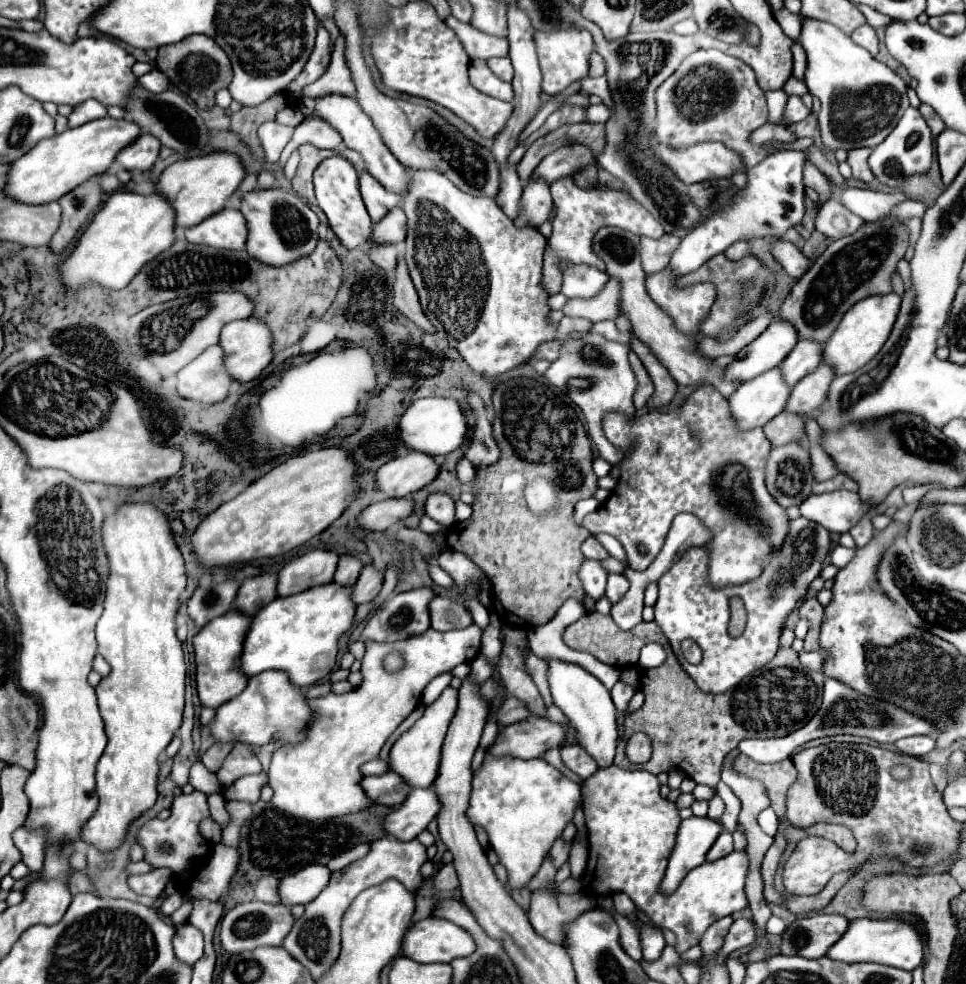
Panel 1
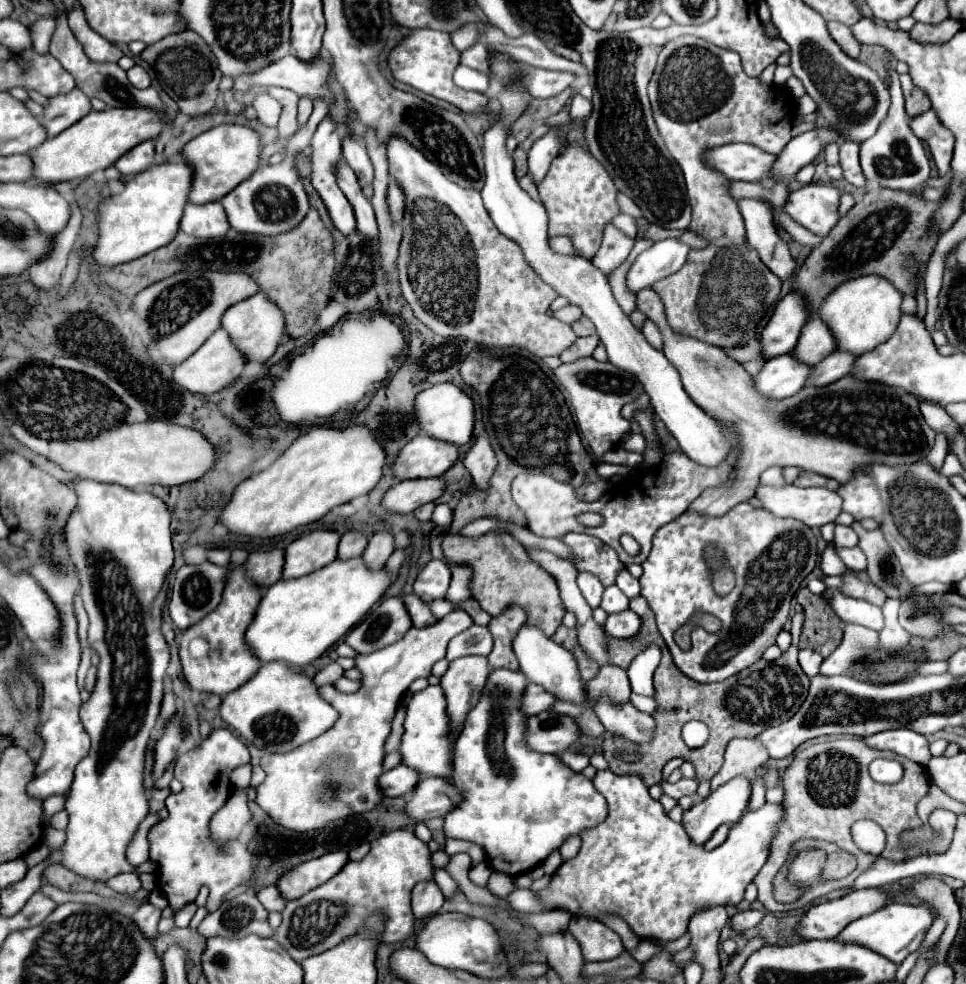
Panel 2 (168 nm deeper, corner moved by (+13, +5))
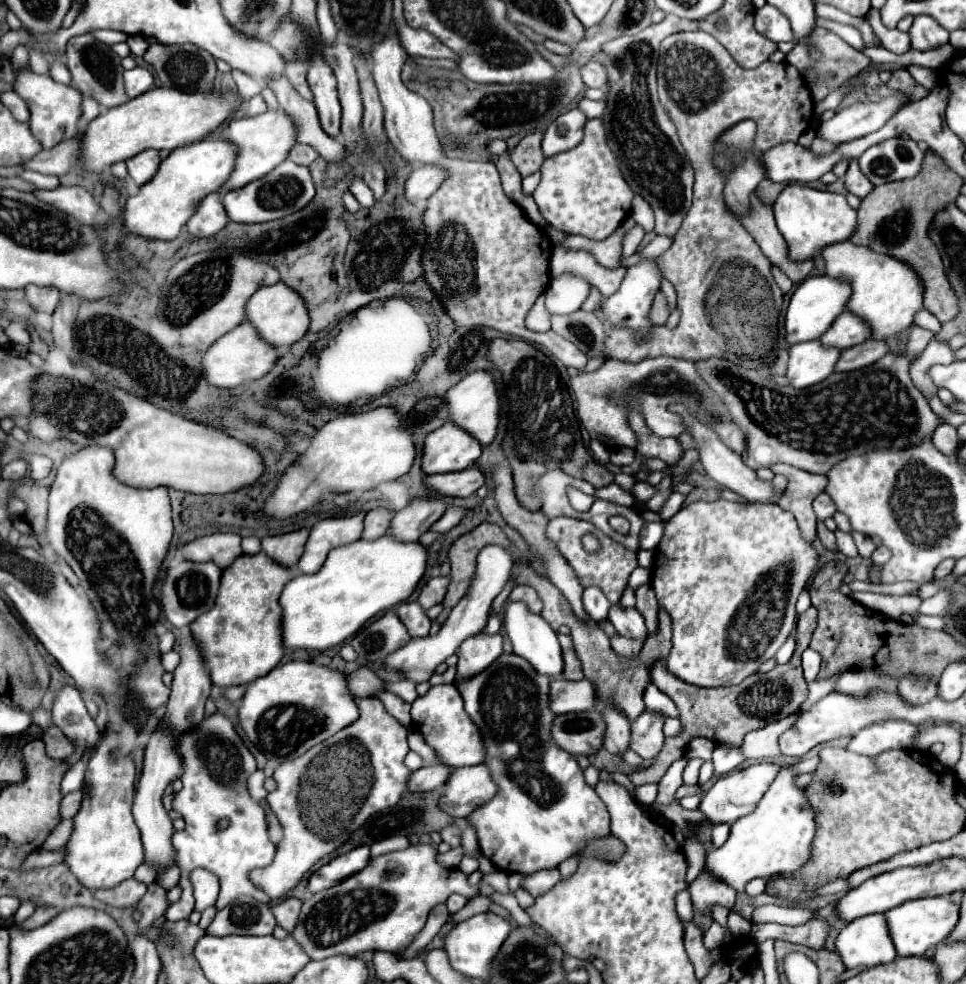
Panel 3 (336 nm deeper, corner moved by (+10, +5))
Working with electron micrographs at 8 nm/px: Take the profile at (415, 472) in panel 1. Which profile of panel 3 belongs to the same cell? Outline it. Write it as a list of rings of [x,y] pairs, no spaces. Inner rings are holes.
[[[447,421],[435,433],[429,433],[425,437],[421,469],[427,475],[463,471],[471,467],[479,459],[479,455],[479,441]]]

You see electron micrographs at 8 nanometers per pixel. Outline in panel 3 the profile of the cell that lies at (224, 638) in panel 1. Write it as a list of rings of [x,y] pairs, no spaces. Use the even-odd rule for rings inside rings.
[[[261,551],[257,555],[241,555],[223,571],[223,585],[215,601],[215,609],[197,617],[191,625],[191,637],[199,645],[203,663],[215,687],[249,685],[267,675],[283,657],[281,643],[281,609],[279,593],[291,579],[289,569],[279,569],[275,561],[267,561]]]

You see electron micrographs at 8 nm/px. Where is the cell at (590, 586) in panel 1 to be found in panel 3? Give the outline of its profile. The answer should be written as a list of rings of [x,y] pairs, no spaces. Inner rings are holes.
[[[591,585],[583,591],[583,607],[585,611],[591,615],[593,621],[601,621],[601,619],[607,619],[607,609],[609,609],[609,601],[605,597],[605,593],[597,587],[597,585]]]

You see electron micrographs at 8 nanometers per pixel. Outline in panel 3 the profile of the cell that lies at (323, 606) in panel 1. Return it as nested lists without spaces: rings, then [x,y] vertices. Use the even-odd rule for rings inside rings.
[[[389,535],[379,537],[375,541],[355,541],[345,547],[337,547],[329,553],[323,569],[313,575],[297,575],[293,577],[279,597],[279,605],[283,609],[281,615],[281,635],[283,647],[291,651],[327,651],[333,649],[347,639],[351,639],[357,629],[369,621],[373,615],[379,615],[397,603],[405,601],[413,589],[417,587],[423,571],[425,571],[427,551],[419,543],[395,543]]]

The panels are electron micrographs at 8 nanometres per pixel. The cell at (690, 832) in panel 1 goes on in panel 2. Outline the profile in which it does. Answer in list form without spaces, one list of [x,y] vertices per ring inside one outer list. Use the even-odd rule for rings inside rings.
[[[734,777],[714,789],[706,799],[684,811],[682,825],[696,843],[706,843],[720,825],[738,823],[750,801],[752,783],[746,777]]]

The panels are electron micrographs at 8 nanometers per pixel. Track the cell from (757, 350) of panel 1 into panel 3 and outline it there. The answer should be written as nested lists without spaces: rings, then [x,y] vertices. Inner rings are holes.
[[[827,275],[805,279],[795,289],[787,307],[787,315],[785,315],[787,343],[795,345],[795,343],[819,339],[835,321],[835,317],[843,311],[843,301],[847,301],[847,285],[839,285],[839,281],[831,281],[831,277]]]

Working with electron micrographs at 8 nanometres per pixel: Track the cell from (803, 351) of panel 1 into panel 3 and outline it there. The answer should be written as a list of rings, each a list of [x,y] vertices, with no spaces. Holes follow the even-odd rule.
[[[843,311],[833,323],[831,327],[821,335],[819,343],[825,347],[835,347],[835,349],[849,349],[853,345],[859,345],[863,341],[869,339],[869,329],[867,325],[863,325],[863,321],[859,321],[857,317],[851,317],[851,313]]]

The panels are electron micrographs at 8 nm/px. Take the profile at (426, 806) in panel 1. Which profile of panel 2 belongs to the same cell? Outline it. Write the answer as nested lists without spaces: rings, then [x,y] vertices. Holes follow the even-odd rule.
[[[422,777],[410,795],[406,813],[416,821],[444,817],[462,801],[460,789],[456,789],[454,781],[444,777]]]

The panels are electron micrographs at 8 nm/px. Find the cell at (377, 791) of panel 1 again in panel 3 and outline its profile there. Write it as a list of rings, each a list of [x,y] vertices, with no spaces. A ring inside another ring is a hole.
[[[441,763],[425,765],[409,775],[407,789],[409,791],[433,791],[447,781],[449,773],[451,773],[451,769],[447,765],[441,765]]]

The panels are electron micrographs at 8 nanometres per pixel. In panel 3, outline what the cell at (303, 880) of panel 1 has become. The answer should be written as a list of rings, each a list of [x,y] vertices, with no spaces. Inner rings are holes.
[[[367,845],[355,847],[353,851],[331,859],[323,867],[319,867],[315,873],[311,873],[307,881],[307,891],[317,893],[323,889],[329,889],[329,885],[337,885],[349,875],[355,875],[359,869],[367,865],[367,861],[369,861],[369,847]]]

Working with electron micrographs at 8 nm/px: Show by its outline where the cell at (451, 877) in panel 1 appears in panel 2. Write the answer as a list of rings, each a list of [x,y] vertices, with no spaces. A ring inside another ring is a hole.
[[[418,883],[412,891],[412,911],[416,919],[428,919],[438,915],[444,905],[444,895],[436,883]]]

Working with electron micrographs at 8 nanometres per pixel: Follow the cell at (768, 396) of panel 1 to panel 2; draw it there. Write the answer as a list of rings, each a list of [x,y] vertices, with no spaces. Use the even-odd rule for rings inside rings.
[[[792,353],[772,357],[764,363],[764,369],[754,377],[754,387],[772,399],[784,399],[798,393],[814,367],[804,365]]]

